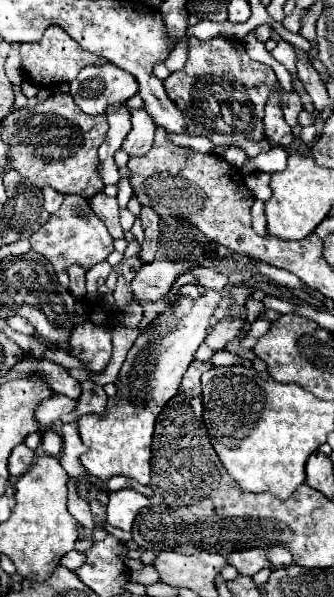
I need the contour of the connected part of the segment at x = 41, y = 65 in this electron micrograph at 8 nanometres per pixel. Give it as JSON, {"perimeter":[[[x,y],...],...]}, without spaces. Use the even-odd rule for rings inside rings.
{"perimeter":[[[49,26],[43,34],[43,40],[35,44],[21,44],[21,68],[25,78],[37,86],[55,86],[61,82],[73,82],[81,68],[91,64],[105,64],[105,58],[83,50],[61,26]]]}

